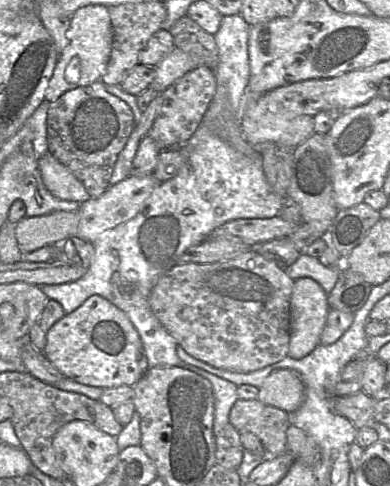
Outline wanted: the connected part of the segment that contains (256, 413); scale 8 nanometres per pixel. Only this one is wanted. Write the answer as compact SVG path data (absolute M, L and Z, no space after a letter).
M238 399L229 413L229 424L237 432L251 432L264 447L266 458L274 458L287 451L289 415L282 409L256 400Z

